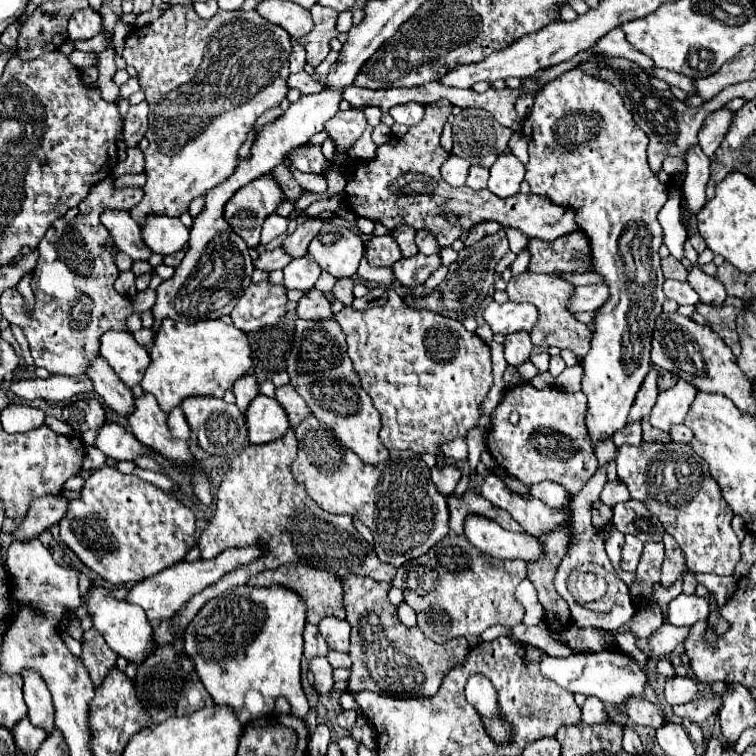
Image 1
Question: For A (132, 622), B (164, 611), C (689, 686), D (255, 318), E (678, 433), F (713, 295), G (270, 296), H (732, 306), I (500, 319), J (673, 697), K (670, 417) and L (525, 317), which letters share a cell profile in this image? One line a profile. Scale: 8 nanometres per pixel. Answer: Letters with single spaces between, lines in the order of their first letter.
A
B
C J
D G
E
F
H
I L
K

